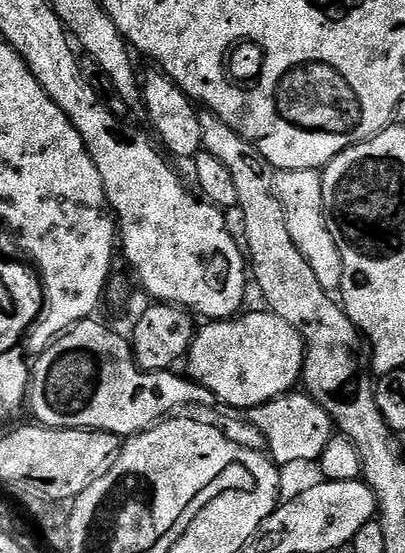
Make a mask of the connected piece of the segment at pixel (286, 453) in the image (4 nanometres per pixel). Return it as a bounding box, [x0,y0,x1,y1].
[246,390,334,466]

